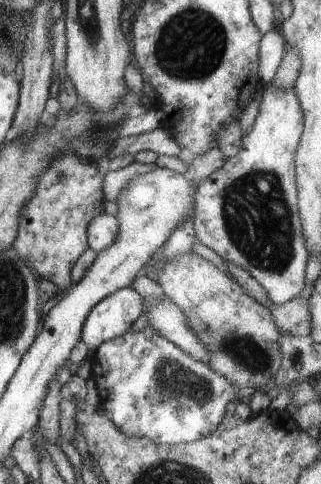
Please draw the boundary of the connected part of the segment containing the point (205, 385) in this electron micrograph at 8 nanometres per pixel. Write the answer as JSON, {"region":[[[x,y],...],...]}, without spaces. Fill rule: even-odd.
{"region":[[[148,325],[139,331],[129,331],[116,339],[102,343],[90,362],[89,377],[97,387],[99,405],[104,407],[104,415],[128,437],[150,439],[152,443],[176,445],[177,443],[194,443],[210,433],[222,423],[229,403],[240,403],[241,399],[250,399],[255,389],[235,387],[210,369],[210,365],[194,359],[182,349],[170,343],[164,335],[158,335]]]}

